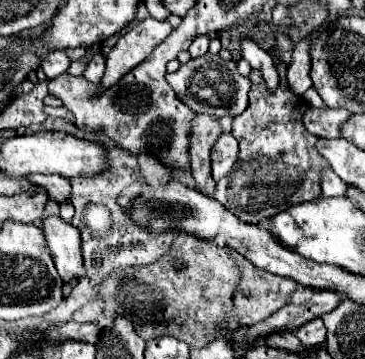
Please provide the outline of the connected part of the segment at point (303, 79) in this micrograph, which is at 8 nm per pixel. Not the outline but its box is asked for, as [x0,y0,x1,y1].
[286,41,312,95]

